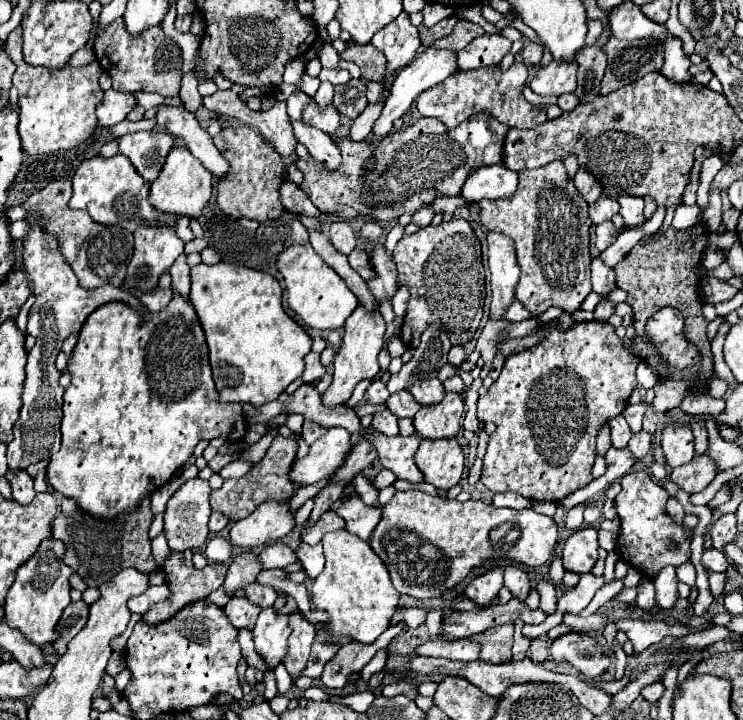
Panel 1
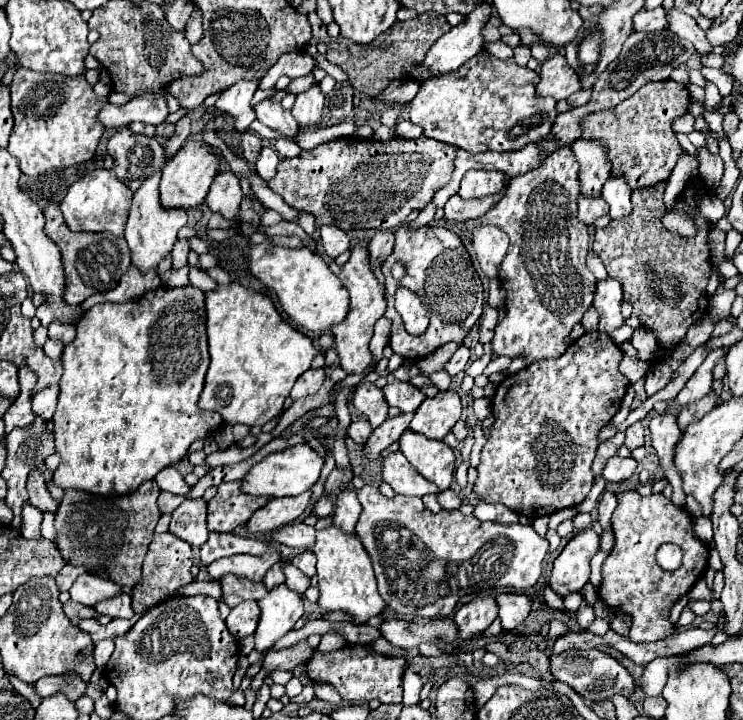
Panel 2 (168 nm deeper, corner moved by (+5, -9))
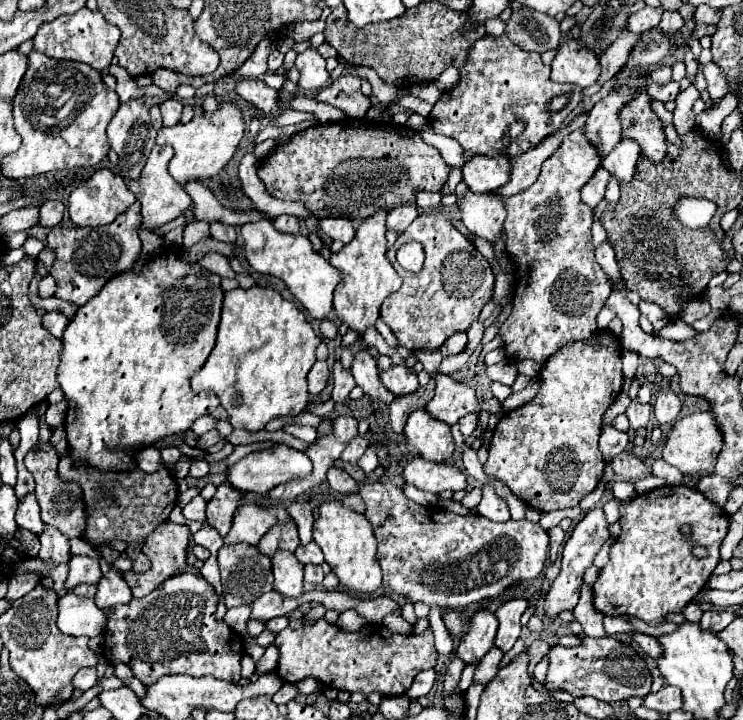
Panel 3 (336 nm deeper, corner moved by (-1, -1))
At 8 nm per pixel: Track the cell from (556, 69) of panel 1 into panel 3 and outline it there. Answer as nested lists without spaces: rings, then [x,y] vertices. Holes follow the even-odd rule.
[[[564,39],[558,45],[550,75],[554,83],[574,83],[584,89],[594,85],[598,81],[598,75],[600,63],[594,51],[584,47],[578,39]]]

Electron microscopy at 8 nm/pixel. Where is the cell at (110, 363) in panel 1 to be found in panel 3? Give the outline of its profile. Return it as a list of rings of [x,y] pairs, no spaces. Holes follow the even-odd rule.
[[[166,247],[144,263],[140,275],[128,269],[112,277],[88,305],[76,311],[64,329],[64,347],[58,365],[58,381],[70,401],[64,421],[70,453],[92,461],[96,469],[136,469],[134,453],[138,449],[168,435],[188,431],[194,419],[208,415],[220,405],[212,391],[194,393],[190,379],[214,349],[222,299],[224,291],[220,289],[220,277],[216,273],[180,259],[176,247]]]

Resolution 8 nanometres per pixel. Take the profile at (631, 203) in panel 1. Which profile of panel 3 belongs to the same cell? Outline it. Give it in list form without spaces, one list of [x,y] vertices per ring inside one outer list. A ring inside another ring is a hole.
[[[622,139],[604,159],[602,159],[602,167],[616,175],[616,179],[620,183],[630,181],[634,171],[636,171],[636,159],[640,155],[640,145],[634,139]]]

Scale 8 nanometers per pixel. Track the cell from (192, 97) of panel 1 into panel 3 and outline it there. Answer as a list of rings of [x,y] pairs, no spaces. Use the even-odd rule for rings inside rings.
[[[154,147],[150,151],[150,157],[148,157],[140,177],[136,181],[132,181],[132,179],[128,181],[130,191],[136,195],[136,199],[142,205],[142,227],[146,227],[150,231],[158,225],[164,225],[164,223],[176,219],[178,215],[182,215],[192,205],[192,199],[186,195],[182,185],[178,181],[174,181],[172,175],[168,173],[170,159],[172,159],[172,149],[170,147]]]

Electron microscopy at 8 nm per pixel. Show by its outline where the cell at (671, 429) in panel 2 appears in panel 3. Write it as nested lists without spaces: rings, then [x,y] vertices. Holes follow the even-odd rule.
[[[662,381],[656,403],[654,403],[654,415],[656,421],[660,425],[672,425],[678,419],[678,413],[682,409],[680,399],[676,397],[676,393],[670,389],[670,385],[666,381]]]

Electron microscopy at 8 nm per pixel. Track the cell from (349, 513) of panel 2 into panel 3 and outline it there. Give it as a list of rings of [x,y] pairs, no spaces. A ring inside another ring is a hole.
[[[330,467],[328,469],[328,473],[326,473],[326,481],[328,481],[328,485],[330,485],[330,489],[334,489],[334,491],[338,491],[338,493],[356,493],[356,481],[344,471],[344,469],[340,469],[340,467]]]

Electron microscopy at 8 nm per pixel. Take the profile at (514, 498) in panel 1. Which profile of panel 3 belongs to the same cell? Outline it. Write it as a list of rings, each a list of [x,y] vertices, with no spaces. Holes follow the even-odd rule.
[[[484,485],[484,497],[478,505],[478,515],[490,519],[490,521],[496,521],[496,523],[504,523],[510,519],[510,511],[508,511],[508,505],[504,499],[500,499],[496,493],[494,493],[494,487],[492,485]]]

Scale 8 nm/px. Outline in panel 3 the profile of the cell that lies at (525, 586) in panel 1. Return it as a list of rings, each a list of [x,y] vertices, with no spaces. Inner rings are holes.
[[[512,599],[506,601],[498,611],[498,633],[496,633],[496,647],[502,649],[504,653],[512,649],[512,645],[516,643],[516,639],[520,637],[520,615],[524,613],[524,609],[528,607],[526,599]]]

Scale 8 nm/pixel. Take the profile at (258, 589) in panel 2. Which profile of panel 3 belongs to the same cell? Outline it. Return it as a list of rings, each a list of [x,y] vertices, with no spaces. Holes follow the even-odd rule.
[[[246,543],[224,545],[218,551],[218,565],[220,565],[220,575],[222,575],[222,587],[224,587],[224,603],[228,609],[238,607],[238,605],[250,605],[260,595],[272,591],[270,557],[262,555],[252,545],[246,545]]]

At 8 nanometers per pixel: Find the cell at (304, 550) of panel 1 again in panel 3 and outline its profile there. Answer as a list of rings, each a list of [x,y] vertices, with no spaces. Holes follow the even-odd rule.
[[[310,541],[308,545],[300,545],[300,547],[294,551],[294,555],[296,555],[298,561],[302,561],[304,565],[308,565],[308,563],[318,563],[318,565],[322,565],[322,563],[324,563],[324,555],[320,553],[320,547],[318,547],[314,541]]]

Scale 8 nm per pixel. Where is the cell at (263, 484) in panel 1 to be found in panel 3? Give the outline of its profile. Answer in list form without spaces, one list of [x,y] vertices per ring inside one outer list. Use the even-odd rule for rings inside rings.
[[[226,481],[216,489],[216,495],[206,505],[206,523],[214,527],[222,537],[226,537],[228,529],[232,527],[232,517],[240,505],[240,497],[242,493],[232,489],[232,485]]]

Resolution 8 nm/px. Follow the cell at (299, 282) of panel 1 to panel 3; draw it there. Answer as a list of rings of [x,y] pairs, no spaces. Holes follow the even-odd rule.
[[[270,221],[246,223],[240,227],[246,243],[246,259],[254,271],[278,277],[286,283],[290,293],[304,305],[314,319],[326,319],[332,311],[332,295],[340,283],[340,271],[332,267],[320,253],[314,253],[310,239],[304,235],[288,235],[274,229]]]

